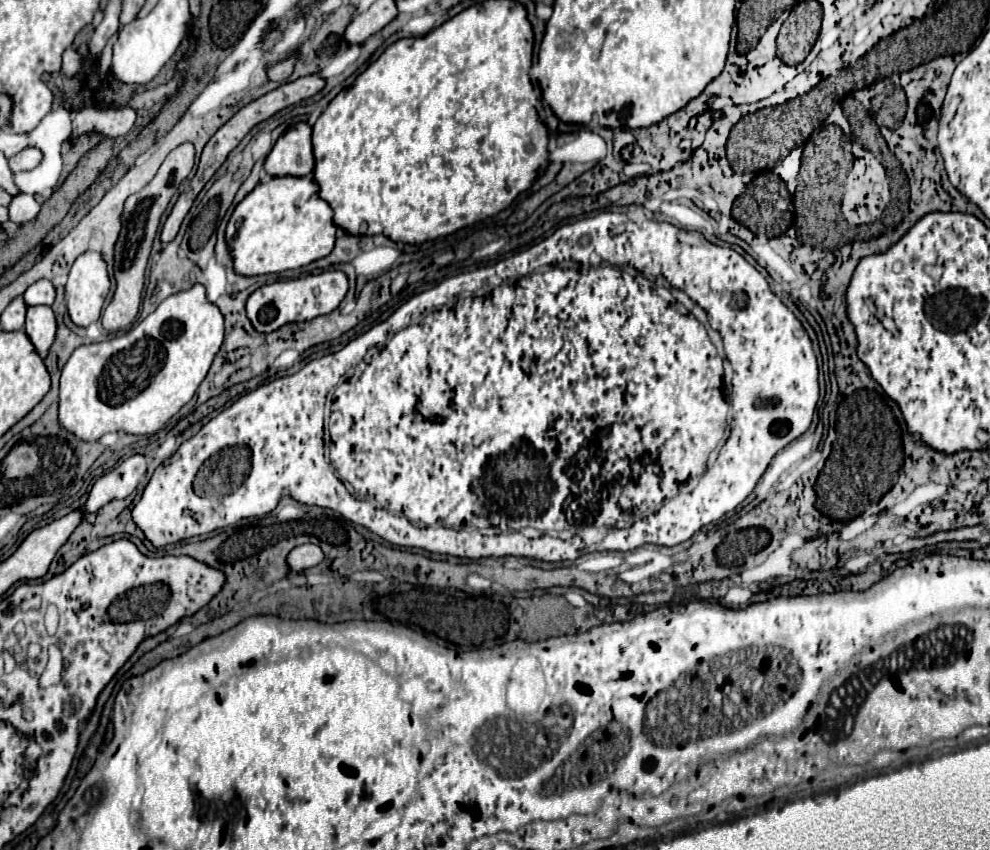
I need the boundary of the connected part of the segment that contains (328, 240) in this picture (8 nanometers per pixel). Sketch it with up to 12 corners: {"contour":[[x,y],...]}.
{"contour":[[271,177],[225,231],[235,271],[309,265],[335,247],[311,177]]}

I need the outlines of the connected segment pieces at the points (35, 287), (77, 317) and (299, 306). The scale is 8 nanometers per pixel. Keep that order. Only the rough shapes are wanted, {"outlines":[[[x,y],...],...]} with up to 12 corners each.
{"outlines":[[[41,279],[23,293],[27,305],[53,305],[57,291]],[[99,251],[79,255],[65,285],[73,323],[99,321],[111,279]],[[343,271],[255,289],[247,317],[259,333],[339,307]]]}

